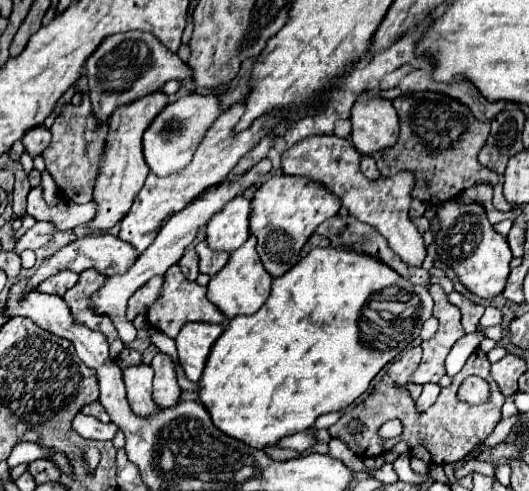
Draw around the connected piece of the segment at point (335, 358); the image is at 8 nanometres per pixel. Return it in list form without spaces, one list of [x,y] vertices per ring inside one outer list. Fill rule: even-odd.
[[[341,247],[313,249],[301,259],[287,275],[281,275],[271,285],[271,295],[261,311],[249,317],[235,317],[227,329],[219,335],[209,351],[203,375],[199,379],[199,401],[207,407],[213,425],[225,435],[243,441],[255,449],[277,445],[281,437],[305,431],[313,427],[319,415],[331,411],[343,411],[359,395],[363,395],[371,379],[389,363],[399,351],[379,351],[379,341],[373,345],[361,343],[359,331],[359,307],[367,299],[385,289],[397,285],[405,291],[415,291],[415,285],[401,279],[399,273],[367,255],[357,255]]]

